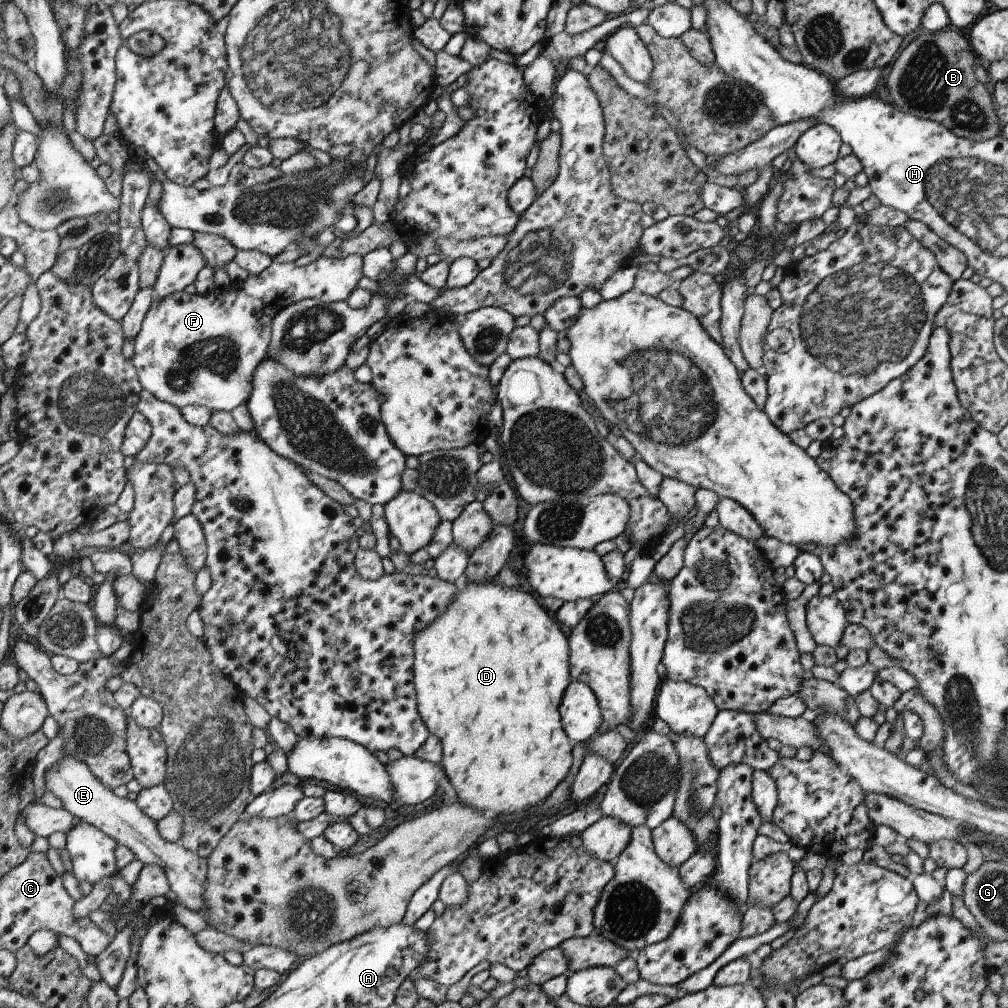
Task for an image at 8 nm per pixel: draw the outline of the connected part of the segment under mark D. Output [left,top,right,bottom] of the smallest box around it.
[413,581,574,819]

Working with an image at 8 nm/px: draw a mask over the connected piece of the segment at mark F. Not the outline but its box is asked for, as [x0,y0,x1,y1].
[131,254,364,413]

